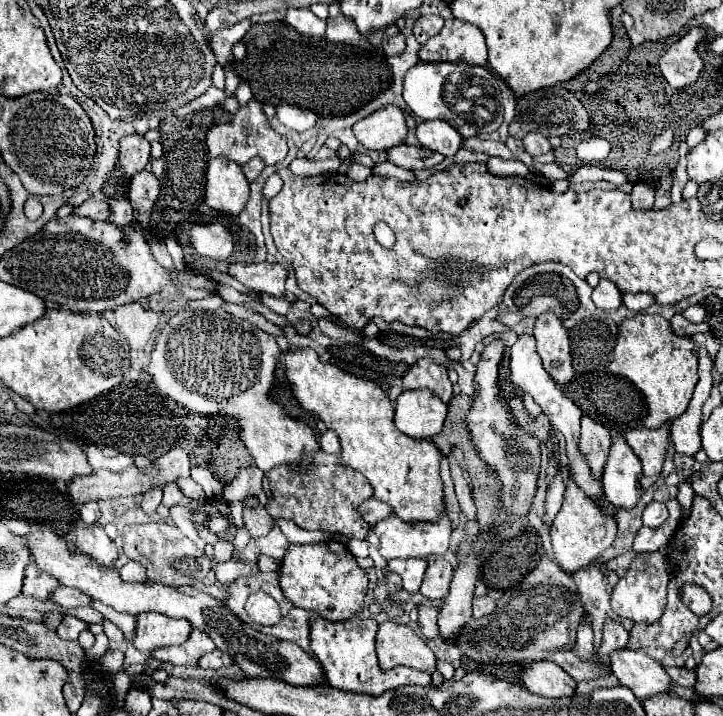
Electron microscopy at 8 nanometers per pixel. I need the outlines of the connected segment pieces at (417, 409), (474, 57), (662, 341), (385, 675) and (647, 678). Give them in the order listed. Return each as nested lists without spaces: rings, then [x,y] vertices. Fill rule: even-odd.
[[[408,390],[396,400],[396,428],[410,438],[430,440],[444,428],[448,406],[430,390]]]
[[[456,18],[446,20],[444,28],[420,46],[418,58],[422,62],[466,62],[486,66],[486,42],[480,28],[460,22]]]
[[[636,314],[620,324],[620,336],[612,350],[608,372],[630,380],[644,396],[648,416],[646,428],[662,428],[666,422],[676,420],[690,404],[694,386],[698,382],[698,354],[688,338],[676,338],[670,324],[662,316]]]
[[[312,614],[308,618],[308,638],[310,638],[310,648],[314,652],[314,656],[318,658],[318,662],[324,666],[328,684],[332,688],[340,688],[340,690],[348,690],[348,692],[364,692],[364,694],[372,694],[372,696],[380,696],[386,690],[404,686],[404,684],[420,684],[426,686],[430,684],[430,674],[428,672],[420,672],[408,666],[396,666],[392,670],[382,672],[378,666],[378,658],[376,658],[376,620],[372,618],[350,618],[344,622],[332,622],[326,618],[320,618],[318,614]]]
[[[614,650],[610,654],[610,668],[620,684],[628,686],[638,700],[644,700],[656,692],[670,692],[672,680],[662,664],[640,650]]]

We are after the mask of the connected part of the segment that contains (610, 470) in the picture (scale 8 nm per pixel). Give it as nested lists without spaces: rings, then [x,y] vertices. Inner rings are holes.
[[[614,436],[608,460],[602,472],[602,484],[608,500],[616,508],[634,508],[640,498],[642,466],[624,436]]]

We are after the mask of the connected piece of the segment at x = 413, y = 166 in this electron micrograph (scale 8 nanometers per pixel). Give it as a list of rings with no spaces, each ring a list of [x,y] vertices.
[[[400,144],[388,150],[388,160],[394,162],[400,168],[408,170],[418,170],[418,168],[432,168],[444,160],[440,152],[424,150],[422,146],[410,146],[410,144]]]

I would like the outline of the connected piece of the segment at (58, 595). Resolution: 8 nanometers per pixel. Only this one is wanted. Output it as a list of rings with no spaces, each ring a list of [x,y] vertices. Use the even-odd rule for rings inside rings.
[[[58,586],[58,590],[52,592],[50,602],[66,606],[66,608],[76,608],[76,606],[88,606],[92,598],[88,598],[86,594],[82,594],[80,590],[68,588],[68,586]]]

